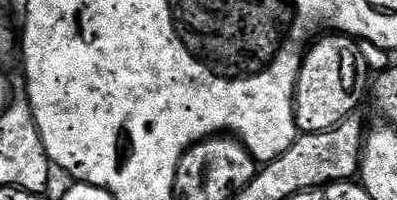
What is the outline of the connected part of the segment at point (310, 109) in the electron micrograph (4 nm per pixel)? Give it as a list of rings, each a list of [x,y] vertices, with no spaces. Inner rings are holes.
[[[327,33],[311,44],[307,56],[303,58],[301,73],[295,90],[295,126],[303,133],[321,133],[341,125],[341,121],[352,118],[355,111],[369,95],[369,79],[367,83],[367,59],[363,56],[364,48],[350,35]]]

